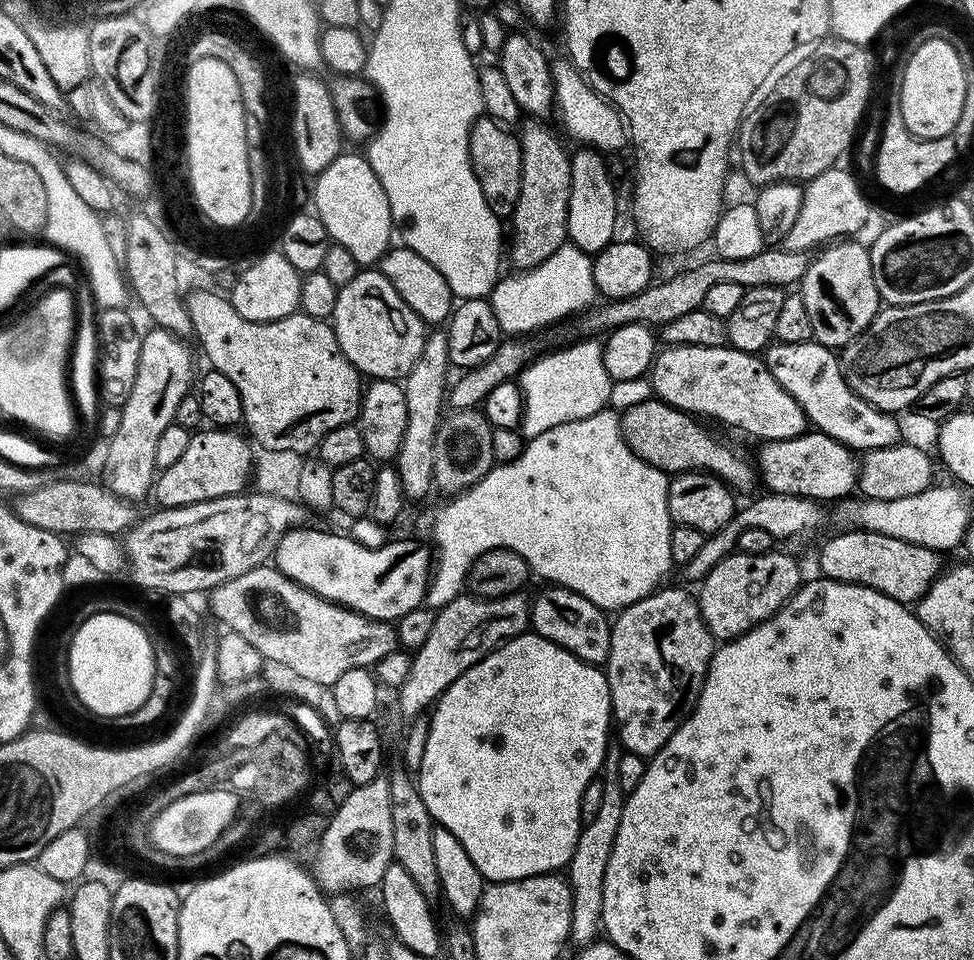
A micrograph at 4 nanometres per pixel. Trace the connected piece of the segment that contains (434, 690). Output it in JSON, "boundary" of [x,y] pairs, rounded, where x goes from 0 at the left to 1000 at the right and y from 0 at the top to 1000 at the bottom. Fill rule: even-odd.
{"boundary":[[[537,616],[529,617],[515,623],[494,625],[491,621],[473,619],[451,634],[446,644],[446,656],[441,656],[437,669],[426,676],[423,683],[421,702],[409,719],[405,733],[418,748],[427,748],[438,743],[447,734],[461,715],[469,708],[483,694],[490,692],[506,675],[513,674],[518,667],[533,663],[544,654],[542,635],[543,622]]]}

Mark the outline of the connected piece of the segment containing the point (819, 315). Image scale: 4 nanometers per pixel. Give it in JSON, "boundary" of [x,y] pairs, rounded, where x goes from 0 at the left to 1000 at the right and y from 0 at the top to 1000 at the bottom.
{"boundary":[[[863,248],[843,257],[830,272],[826,288],[819,295],[819,307],[832,330],[834,354],[855,365],[866,364],[903,326],[906,314],[897,298],[893,261],[879,248]]]}

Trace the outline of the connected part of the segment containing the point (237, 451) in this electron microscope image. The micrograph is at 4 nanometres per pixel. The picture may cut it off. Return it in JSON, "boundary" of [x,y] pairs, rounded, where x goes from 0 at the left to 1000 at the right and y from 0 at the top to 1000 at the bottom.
{"boundary":[[[221,444],[198,449],[187,477],[183,477],[179,485],[167,489],[158,501],[161,526],[164,529],[182,529],[199,523],[211,523],[216,519],[247,516],[260,499],[261,467],[254,453],[245,454],[244,451],[237,446]]]}

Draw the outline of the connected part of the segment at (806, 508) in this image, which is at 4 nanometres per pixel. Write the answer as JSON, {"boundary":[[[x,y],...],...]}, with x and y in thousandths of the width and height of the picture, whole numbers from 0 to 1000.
{"boundary":[[[789,513],[777,521],[772,521],[768,526],[761,528],[752,536],[752,542],[741,552],[730,555],[722,565],[721,573],[717,573],[714,581],[708,581],[706,588],[701,589],[700,596],[703,596],[711,606],[722,604],[741,581],[751,579],[756,574],[756,566],[762,557],[762,552],[791,552],[791,556],[798,565],[813,563],[816,558],[830,558],[846,546],[847,526],[840,521],[823,519],[822,517],[812,517],[811,515],[799,515]]]}

